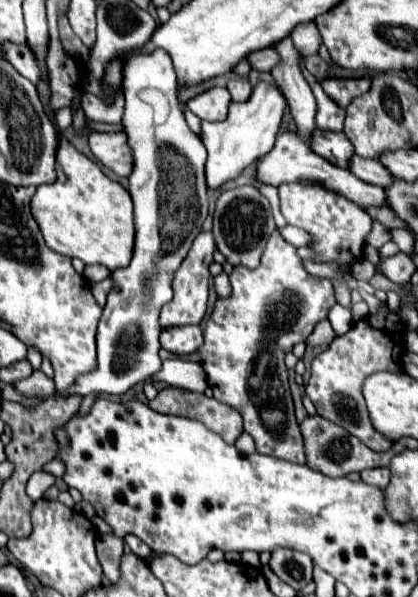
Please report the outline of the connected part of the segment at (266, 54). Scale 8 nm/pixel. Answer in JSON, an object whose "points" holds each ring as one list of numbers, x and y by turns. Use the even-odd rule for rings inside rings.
{"points":[[259,49,255,53,249,53,247,61,251,63,251,69,263,73,263,71,273,69,279,63,279,57,277,57,277,53,273,49]]}

